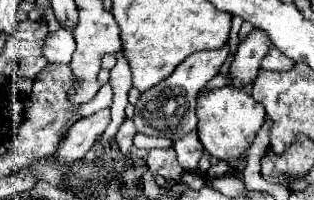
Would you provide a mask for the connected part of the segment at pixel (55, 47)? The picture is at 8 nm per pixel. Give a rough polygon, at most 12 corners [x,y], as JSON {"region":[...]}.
{"region":[[68,30],[50,32],[44,56],[54,64],[68,64],[74,38]]}

